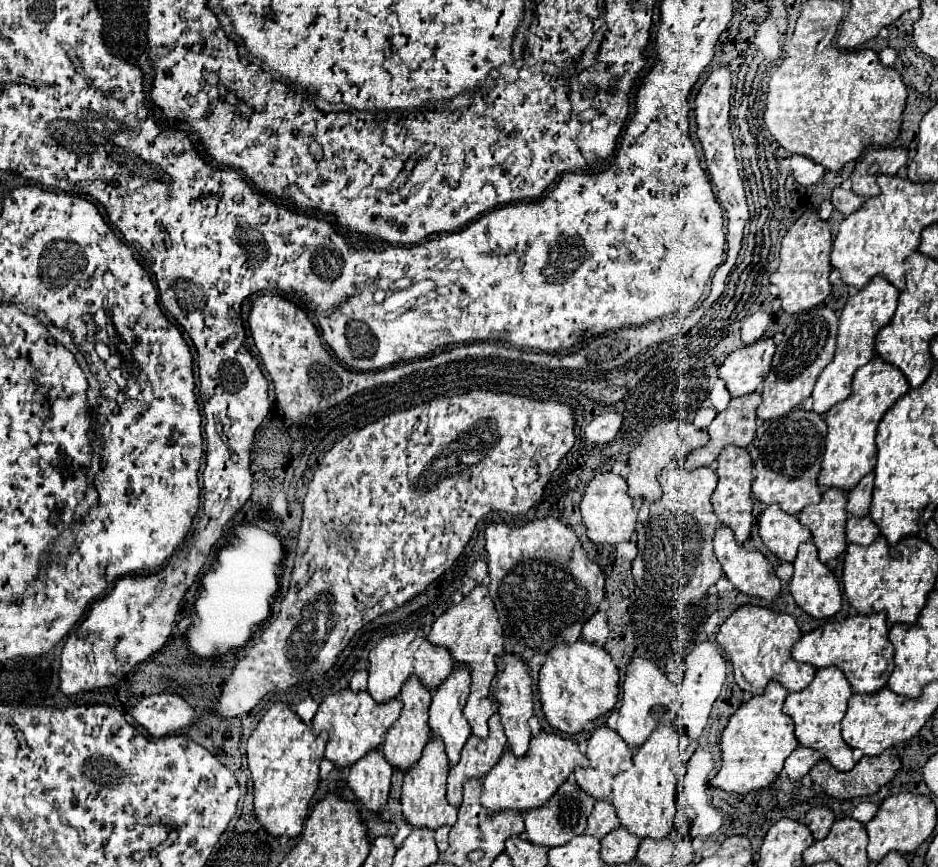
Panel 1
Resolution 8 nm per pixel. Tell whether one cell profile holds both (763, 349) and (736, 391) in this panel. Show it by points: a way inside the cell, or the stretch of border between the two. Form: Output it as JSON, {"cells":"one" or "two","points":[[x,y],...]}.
{"cells":"one","points":[[751,373]]}

